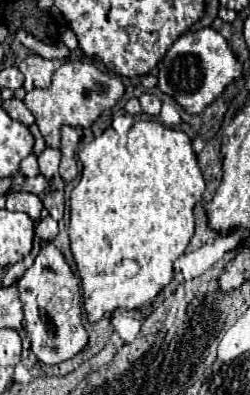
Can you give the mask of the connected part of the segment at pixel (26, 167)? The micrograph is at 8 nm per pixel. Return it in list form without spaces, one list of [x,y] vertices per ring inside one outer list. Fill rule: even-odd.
[[[27,155],[27,157],[19,163],[19,173],[21,173],[23,177],[37,177],[37,175],[39,175],[37,157],[35,157],[35,155]]]

